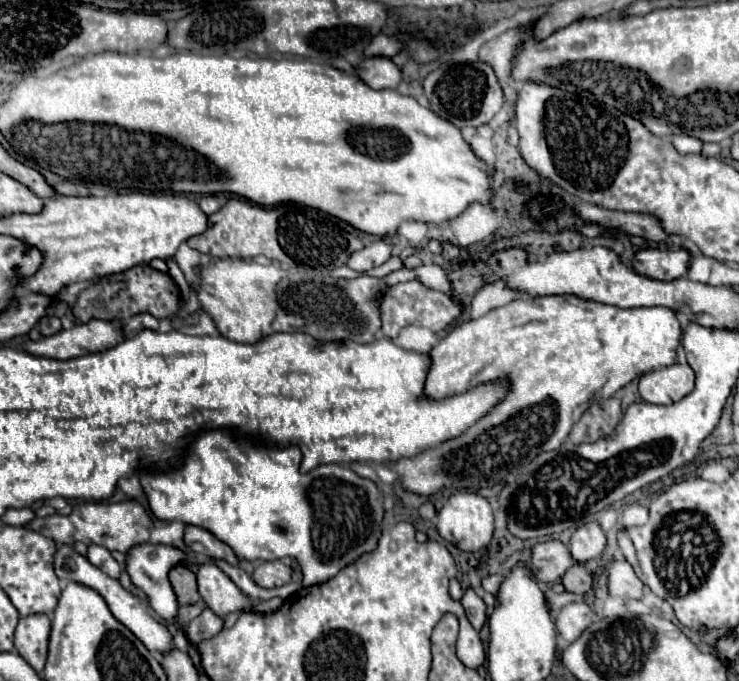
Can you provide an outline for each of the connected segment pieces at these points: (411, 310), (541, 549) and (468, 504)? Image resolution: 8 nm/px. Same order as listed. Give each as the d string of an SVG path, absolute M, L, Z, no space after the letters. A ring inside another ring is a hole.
M410 279L406 283L396 283L394 287L390 287L384 293L380 311L382 311L382 333L386 337L396 337L398 331L404 325L410 325L410 323L412 325L420 325L420 327L428 327L430 331L440 333L442 329L452 325L454 319L462 313L462 305L456 303L450 295L446 295L442 291L428 289L418 279Z
M544 541L532 547L532 557L528 561L530 571L534 571L534 579L538 583L556 583L566 573L568 567L574 565L568 549L560 541Z
M456 493L452 495L438 513L438 533L452 545L462 551L476 553L490 545L494 535L494 515L490 503L474 493Z

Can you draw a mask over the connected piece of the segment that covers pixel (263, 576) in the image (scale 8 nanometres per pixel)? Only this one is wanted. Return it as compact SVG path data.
M266 561L258 565L258 569L252 573L252 579L266 589L272 587L282 587L290 583L290 567L286 567L282 561Z

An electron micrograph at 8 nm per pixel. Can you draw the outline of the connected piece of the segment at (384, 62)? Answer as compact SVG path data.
M386 57L364 59L358 67L358 77L374 89L396 89L402 83L402 71Z

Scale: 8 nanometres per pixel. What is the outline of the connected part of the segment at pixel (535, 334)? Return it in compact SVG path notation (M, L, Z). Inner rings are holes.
M524 295L524 297L518 297L514 301L510 301L508 305L502 305L502 307L496 307L492 309L490 313L478 317L478 319L470 319L470 321L462 321L458 325L454 325L446 337L434 345L430 349L430 369L426 373L426 383L424 383L424 395L428 399L434 399L434 401L440 401L440 399L446 399L446 397L452 397L452 395L460 395L460 393L466 393L482 383L494 383L494 381L504 381L506 383L506 395L504 399L500 399L490 413L486 413L482 419L478 419L478 423L474 423L472 427L468 427L462 435L454 437L454 439L448 439L446 443L440 443L438 447L430 447L426 451L420 451L418 455L414 457L402 457L398 461L388 461L386 467L396 471L398 477L400 477L400 483L406 491L410 493L416 493L416 495L422 495L422 497L430 497L438 491L444 491L444 489L456 489L456 491L464 491L464 489L476 489L474 493L478 493L480 489L484 487L494 487L498 483L504 483L508 473L512 469L520 469L524 467L526 463L530 463L530 459L538 457L542 451L554 451L558 447L562 447L562 443L566 441L572 425L582 417L582 411L586 411L586 407L590 407L590 403L594 403L594 399L608 399L612 397L616 391L620 391L624 385L628 385L632 379L636 379L640 373L648 373L648 371L654 371L654 369L660 369L660 367L668 367L674 363L674 349L680 341L680 325L678 325L678 319L676 319L676 313L668 307L636 307L636 309L620 309L620 307L614 307L614 305L606 305L606 303L598 303L598 301L588 301L588 299L582 299L582 297L576 297L576 295L544 295L544 297L536 297L536 295Z

